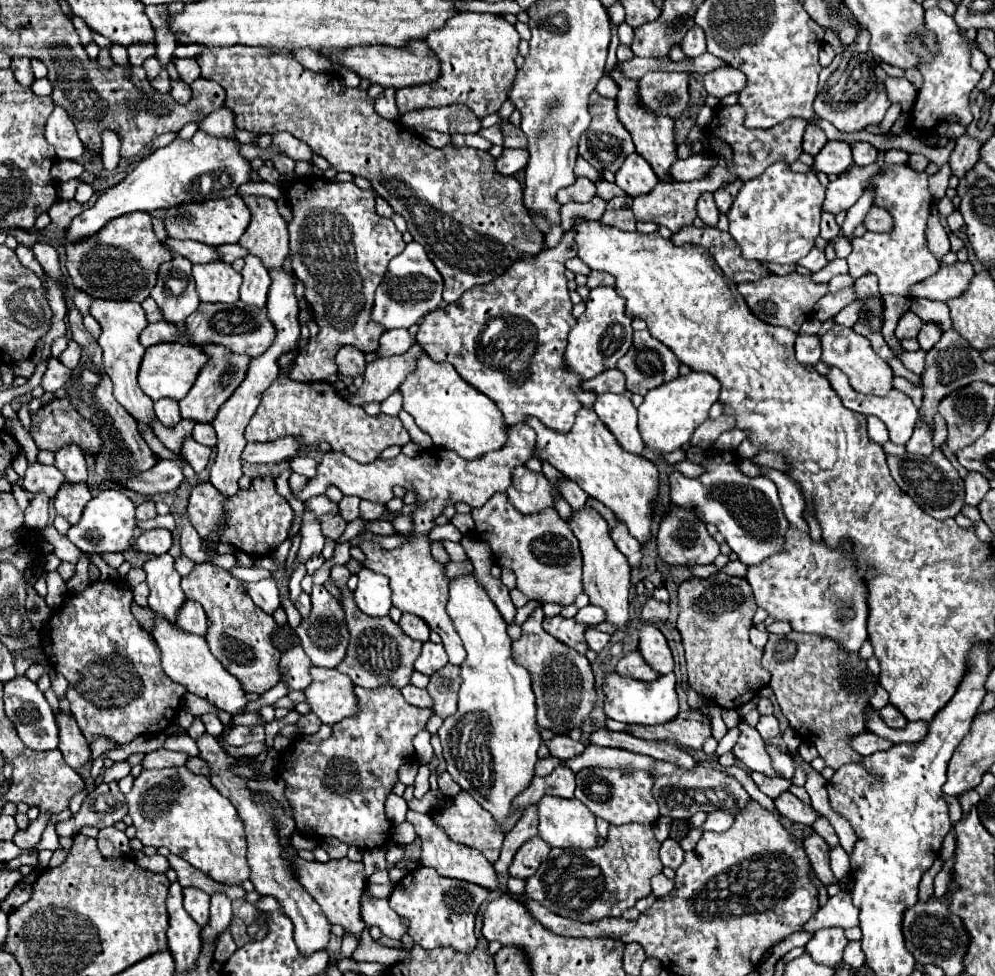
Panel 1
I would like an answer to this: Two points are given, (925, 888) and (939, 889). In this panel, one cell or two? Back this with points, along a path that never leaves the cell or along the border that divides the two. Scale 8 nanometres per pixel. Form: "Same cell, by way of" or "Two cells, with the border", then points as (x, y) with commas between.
Two cells, with the border (933, 898), (933, 882), (936, 875), (941, 871), (942, 863)

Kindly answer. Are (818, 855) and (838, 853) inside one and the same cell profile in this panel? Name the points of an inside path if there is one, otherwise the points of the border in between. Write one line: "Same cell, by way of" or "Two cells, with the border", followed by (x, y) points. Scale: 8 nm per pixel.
Two cells, with the border (831, 848), (829, 854), (830, 867), (832, 873), (834, 874), (834, 877), (837, 879), (837, 882)

